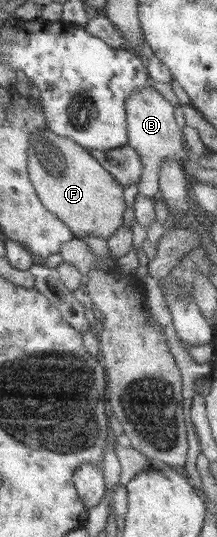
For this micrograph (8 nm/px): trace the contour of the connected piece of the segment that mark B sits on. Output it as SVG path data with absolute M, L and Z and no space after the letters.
M149 82L145 87L134 92L134 94L130 94L124 100L124 115L127 145L138 154L142 166L142 173L137 181L138 194L159 199L161 193L158 189L158 170L161 161L165 157L178 161L185 158L186 145L180 138L182 137L181 128L174 122L173 106L164 100Z

